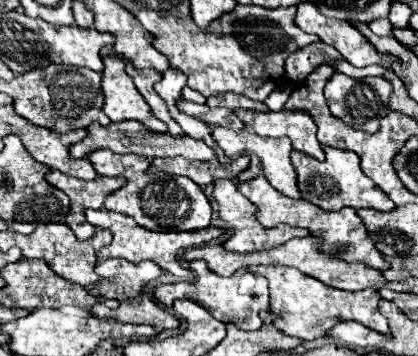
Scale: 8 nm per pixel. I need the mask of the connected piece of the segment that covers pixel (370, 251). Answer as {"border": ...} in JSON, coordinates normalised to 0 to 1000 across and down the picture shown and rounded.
{"border":[[[610,494],[586,511],[577,511],[577,506],[557,506],[557,511],[562,511],[562,522],[572,522],[572,539],[581,539],[581,551],[591,551],[591,562],[600,562],[600,573],[610,579],[610,612],[634,640],[658,640],[663,629],[734,640],[744,652],[744,663],[773,674],[773,708],[782,708],[787,719],[806,719],[840,742],[864,736],[888,753],[907,753],[911,764],[931,753],[931,742],[916,730],[911,708],[897,697],[892,674],[878,663],[878,640],[844,584],[778,596],[734,562],[701,562],[701,556],[677,551],[672,539],[658,539],[658,528],[648,528],[648,517],[639,517],[634,494]]]}

